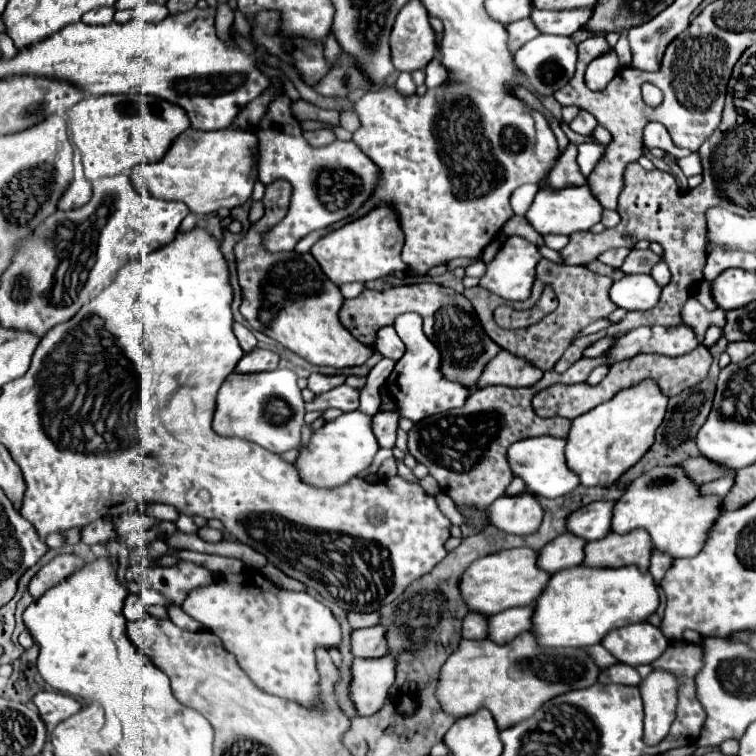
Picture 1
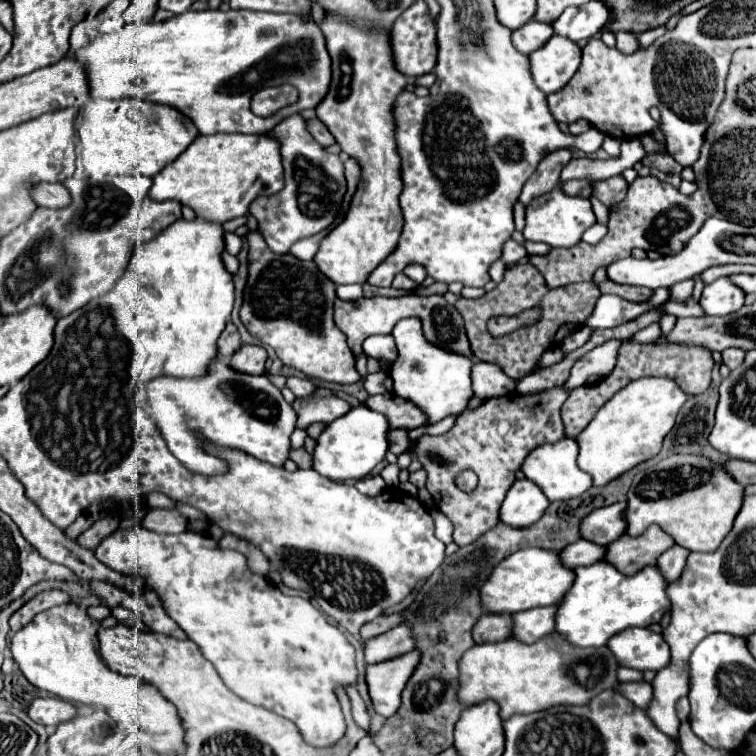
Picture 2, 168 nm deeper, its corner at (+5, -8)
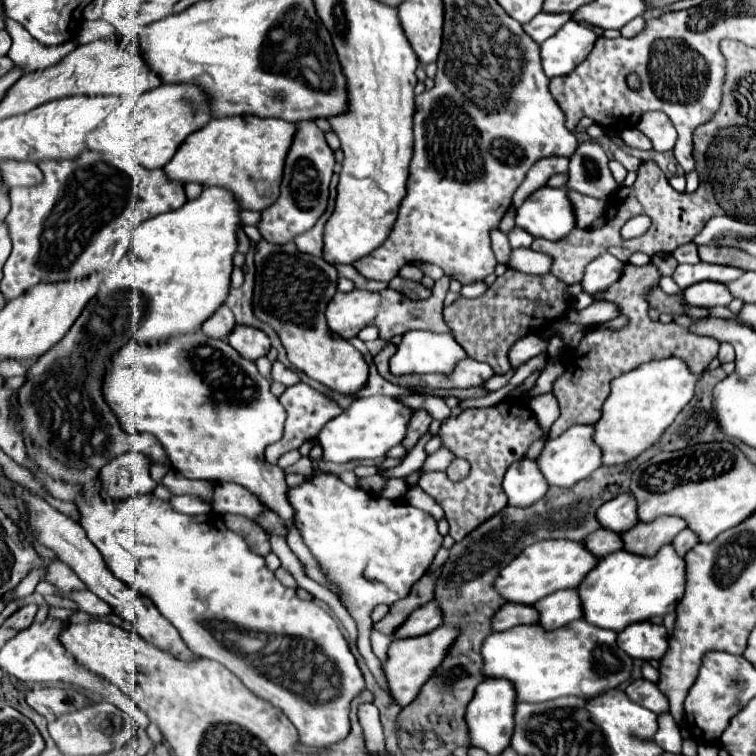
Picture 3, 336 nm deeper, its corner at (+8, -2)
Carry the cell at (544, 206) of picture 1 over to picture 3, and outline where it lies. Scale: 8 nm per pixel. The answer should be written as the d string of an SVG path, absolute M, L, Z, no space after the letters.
M541 187L515 213L515 225L533 237L558 241L575 227L575 215L565 189Z

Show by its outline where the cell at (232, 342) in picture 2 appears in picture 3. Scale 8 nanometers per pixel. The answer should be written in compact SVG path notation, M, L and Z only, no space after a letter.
M221 305L203 325L201 329L205 331L205 335L215 337L215 339L225 339L229 335L229 331L233 331L235 327L235 317L231 313L231 309L227 305Z

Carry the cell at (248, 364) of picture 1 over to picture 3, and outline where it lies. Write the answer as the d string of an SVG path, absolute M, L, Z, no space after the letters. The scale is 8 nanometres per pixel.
M235 325L235 329L229 333L227 341L233 349L239 351L241 357L245 357L249 361L255 361L255 359L267 355L267 351L271 349L271 339L263 331L259 331L255 327L247 327L247 325Z

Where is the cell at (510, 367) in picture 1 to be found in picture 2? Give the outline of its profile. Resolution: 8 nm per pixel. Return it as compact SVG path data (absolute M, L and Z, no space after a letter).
M476 361L472 367L472 391L478 399L500 397L516 391L516 381L502 373L498 365Z

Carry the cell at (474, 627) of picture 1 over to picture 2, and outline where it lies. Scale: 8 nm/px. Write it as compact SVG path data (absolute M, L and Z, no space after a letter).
M482 615L472 627L474 643L494 643L510 637L512 617L510 615Z

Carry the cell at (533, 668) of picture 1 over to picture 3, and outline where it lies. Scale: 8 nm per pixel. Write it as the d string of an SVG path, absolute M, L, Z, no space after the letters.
M585 619L573 621L561 629L547 631L541 625L521 625L513 631L493 633L485 639L485 675L505 677L517 689L517 701L541 703L557 697L593 697L605 689L615 689L631 679L633 659L617 645L617 633L593 627Z

